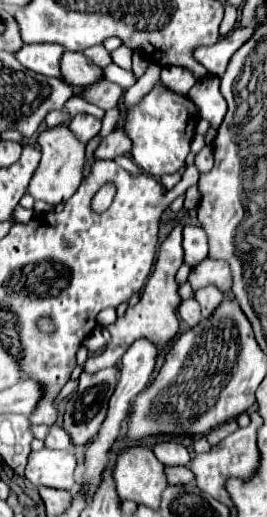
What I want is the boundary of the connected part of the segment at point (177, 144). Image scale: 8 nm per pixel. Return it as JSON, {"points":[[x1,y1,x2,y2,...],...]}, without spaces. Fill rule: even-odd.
{"points":[[157,83,153,91,147,93,143,101,129,111,123,123,125,131,129,131,129,137,133,139,133,161,139,165,143,173,153,177,179,171,185,165,185,157,189,155,189,145,195,135,197,121,197,107,193,107,193,103,189,103,187,97,171,93,163,89,161,83]]}

